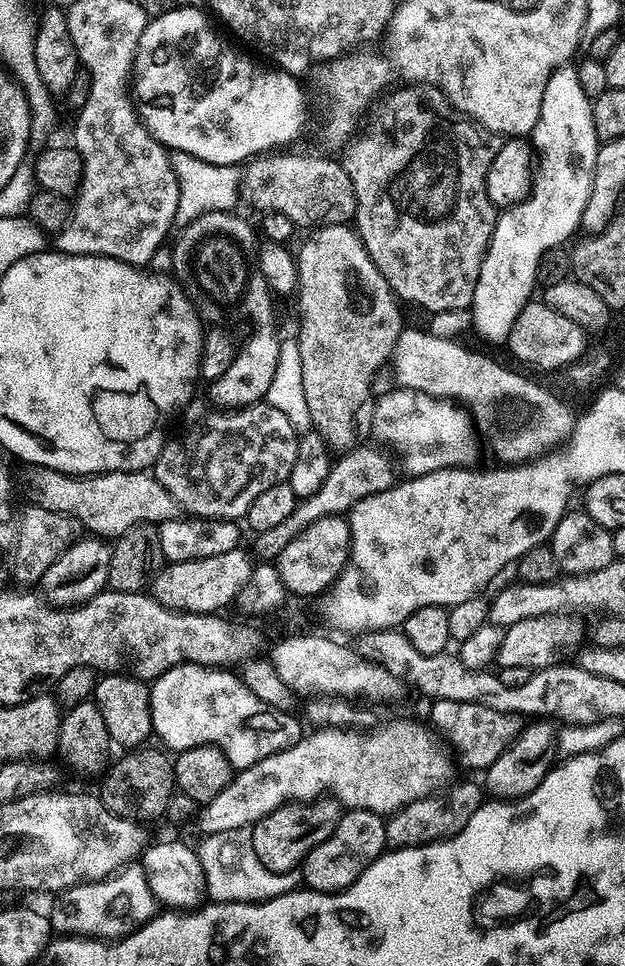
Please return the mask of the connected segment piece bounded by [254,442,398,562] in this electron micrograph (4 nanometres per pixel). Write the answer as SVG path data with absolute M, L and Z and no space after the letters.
M361 442L355 448L349 448L343 453L344 456L333 463L330 474L326 474L326 482L322 482L322 486L309 496L303 497L297 503L294 514L289 514L279 526L274 526L274 530L266 530L265 532L255 533L256 540L255 555L261 561L272 562L276 557L282 554L282 550L286 550L286 546L290 546L290 542L294 542L294 538L298 538L298 534L302 534L302 530L306 530L306 526L314 526L314 522L318 522L318 518L326 518L327 516L344 516L352 511L352 508L362 502L362 498L370 498L374 494L378 494L382 490L390 490L393 484L397 483L396 468L392 465L392 460L383 452L383 447L377 446L375 443Z

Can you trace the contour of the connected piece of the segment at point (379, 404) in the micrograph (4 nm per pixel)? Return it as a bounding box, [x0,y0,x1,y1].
[371,386,477,477]

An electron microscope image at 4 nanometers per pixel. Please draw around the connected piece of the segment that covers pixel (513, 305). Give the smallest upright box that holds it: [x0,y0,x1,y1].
[470,62,601,345]

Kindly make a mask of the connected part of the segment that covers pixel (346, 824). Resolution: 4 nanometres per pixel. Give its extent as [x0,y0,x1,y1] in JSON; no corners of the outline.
[302,808,386,892]

